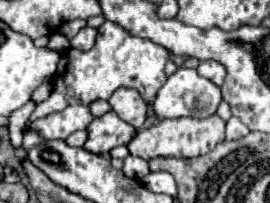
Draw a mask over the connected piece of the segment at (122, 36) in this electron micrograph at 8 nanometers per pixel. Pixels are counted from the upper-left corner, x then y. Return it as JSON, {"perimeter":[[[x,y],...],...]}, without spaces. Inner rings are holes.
{"perimeter":[[[104,20],[102,26],[98,26],[98,36],[96,36],[94,48],[90,48],[88,52],[70,48],[60,58],[58,72],[52,78],[54,90],[48,100],[44,100],[36,106],[30,120],[48,116],[50,112],[62,110],[70,104],[90,104],[98,98],[108,100],[112,96],[112,92],[120,86],[136,88],[146,102],[152,102],[158,88],[162,88],[162,84],[166,82],[164,66],[166,66],[168,58],[170,58],[170,52],[166,52],[166,48],[162,48],[160,44],[154,44],[152,40],[146,40],[146,38],[130,36],[130,32],[126,32],[120,24]]]}

